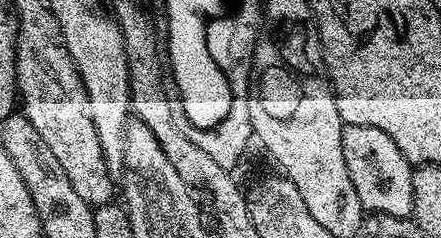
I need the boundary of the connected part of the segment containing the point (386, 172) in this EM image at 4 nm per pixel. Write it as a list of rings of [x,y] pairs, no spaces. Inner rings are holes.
[[[354,124],[342,127],[341,141],[343,158],[347,162],[355,194],[359,194],[362,209],[369,214],[382,212],[388,216],[412,217],[413,168],[399,146],[395,146],[395,142],[391,142],[391,138],[383,134],[383,130]]]

